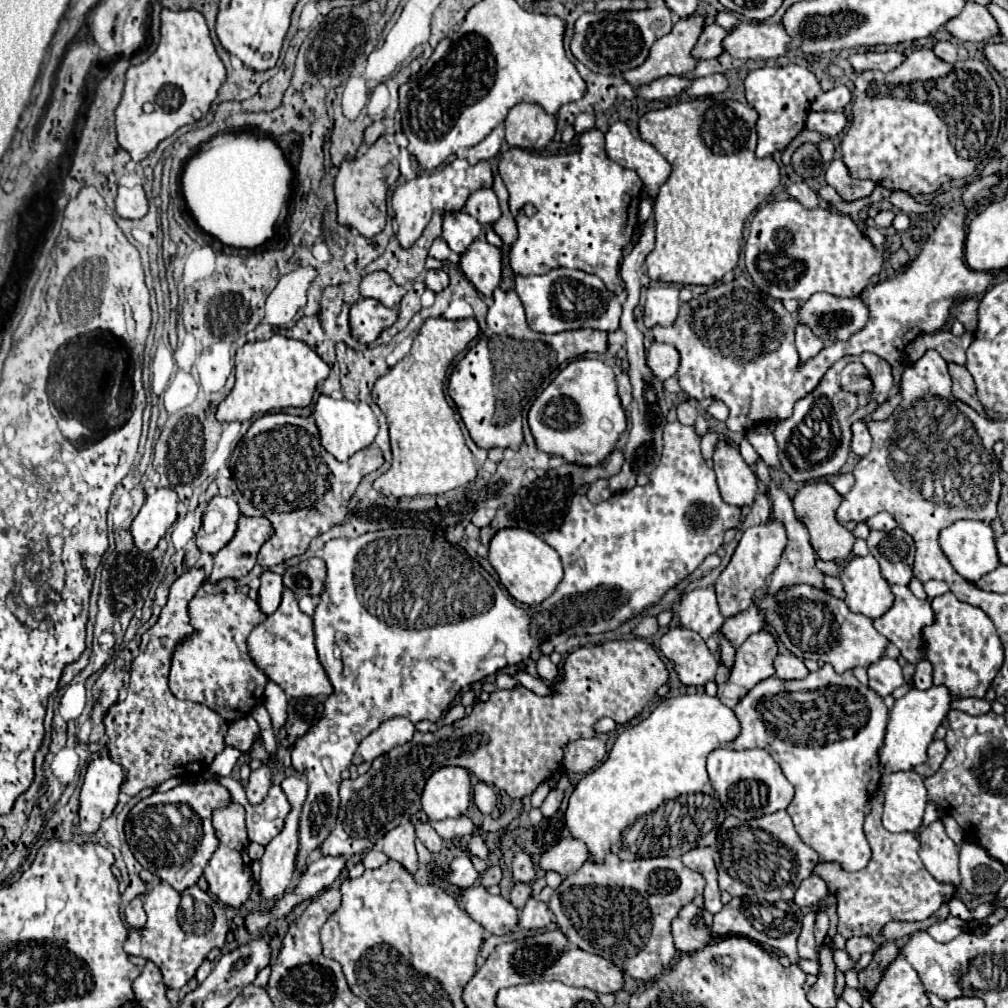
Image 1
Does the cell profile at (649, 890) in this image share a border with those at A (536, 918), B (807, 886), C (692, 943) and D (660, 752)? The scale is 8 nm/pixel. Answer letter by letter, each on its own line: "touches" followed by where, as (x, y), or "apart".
A: touches (552, 913)
B: apart
C: touches (672, 922)
D: touches (603, 858)

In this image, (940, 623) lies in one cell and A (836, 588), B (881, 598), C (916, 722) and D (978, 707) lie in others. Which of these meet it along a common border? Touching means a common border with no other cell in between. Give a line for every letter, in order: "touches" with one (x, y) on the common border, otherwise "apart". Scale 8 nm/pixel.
A: apart
B: apart
C: touches (947, 688)
D: touches (968, 697)

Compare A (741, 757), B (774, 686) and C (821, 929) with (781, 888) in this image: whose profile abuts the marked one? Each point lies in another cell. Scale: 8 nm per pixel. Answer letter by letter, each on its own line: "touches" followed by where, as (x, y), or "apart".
A: touches (754, 818)
B: touches (801, 838)
C: apart

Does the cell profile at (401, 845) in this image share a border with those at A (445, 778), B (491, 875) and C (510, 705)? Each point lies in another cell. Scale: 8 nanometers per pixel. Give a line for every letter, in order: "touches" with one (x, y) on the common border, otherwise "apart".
A: apart
B: apart
C: touches (394, 828)

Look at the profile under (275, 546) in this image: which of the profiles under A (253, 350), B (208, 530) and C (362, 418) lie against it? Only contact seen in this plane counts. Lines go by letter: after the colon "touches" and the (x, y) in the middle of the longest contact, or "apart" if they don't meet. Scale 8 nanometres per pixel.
A: touches (267, 412)
B: touches (237, 503)
C: touches (330, 452)

